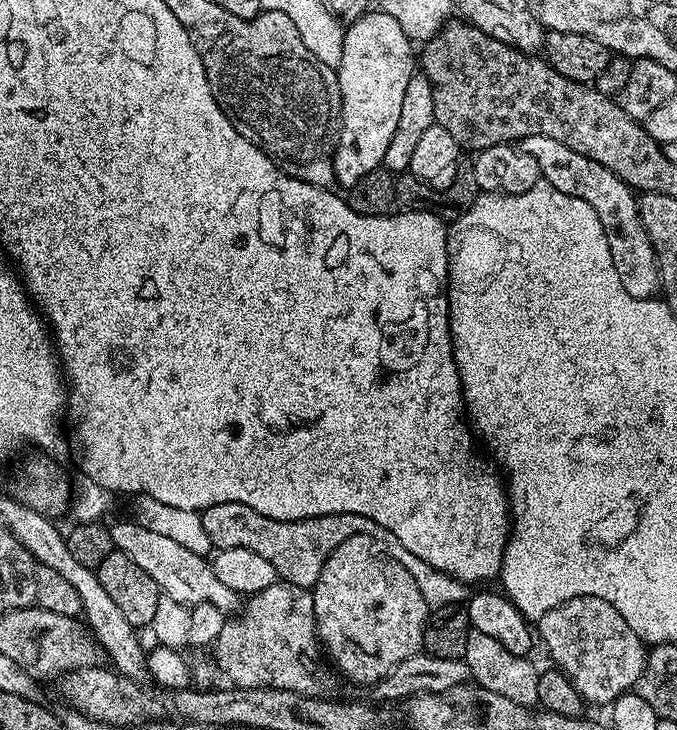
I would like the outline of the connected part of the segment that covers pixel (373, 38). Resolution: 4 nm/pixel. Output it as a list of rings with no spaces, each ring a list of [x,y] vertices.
[[[369,10],[344,28],[342,62],[336,69],[340,83],[340,139],[336,141],[336,153],[332,155],[335,183],[341,184],[344,190],[352,189],[359,180],[366,178],[366,174],[384,163],[386,146],[390,146],[390,138],[394,138],[394,130],[398,126],[406,86],[418,68],[418,60],[414,52],[412,56],[412,48],[413,41],[409,40],[402,26],[398,26],[396,19],[390,18],[390,14],[383,10]]]

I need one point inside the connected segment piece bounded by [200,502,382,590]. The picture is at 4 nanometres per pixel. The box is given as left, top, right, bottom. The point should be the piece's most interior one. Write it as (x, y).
(297, 549)

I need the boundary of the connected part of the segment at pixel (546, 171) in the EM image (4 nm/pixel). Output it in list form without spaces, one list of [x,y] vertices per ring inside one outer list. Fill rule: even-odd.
[[[526,138],[522,142],[522,151],[530,154],[534,162],[538,162],[543,183],[562,190],[562,194],[582,198],[582,202],[590,202],[590,206],[594,206],[598,222],[602,222],[606,230],[606,238],[610,242],[610,258],[614,258],[614,270],[618,270],[618,278],[622,278],[626,294],[643,300],[655,297],[660,292],[658,262],[654,246],[650,246],[646,226],[642,224],[640,201],[633,188],[622,182],[618,174],[606,170],[606,166],[586,158],[586,154],[570,150],[570,146],[562,142],[554,142],[554,138]]]

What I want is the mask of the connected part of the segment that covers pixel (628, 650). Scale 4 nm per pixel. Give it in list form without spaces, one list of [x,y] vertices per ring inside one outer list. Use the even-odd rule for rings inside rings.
[[[583,596],[582,598],[570,598],[562,602],[562,606],[554,606],[538,622],[538,636],[544,639],[548,652],[552,655],[551,663],[559,668],[568,680],[574,685],[576,691],[584,697],[589,705],[604,704],[611,706],[624,692],[631,692],[636,687],[638,678],[644,669],[644,657],[646,645],[644,641],[630,630],[630,625],[610,602],[602,602],[602,598]]]

